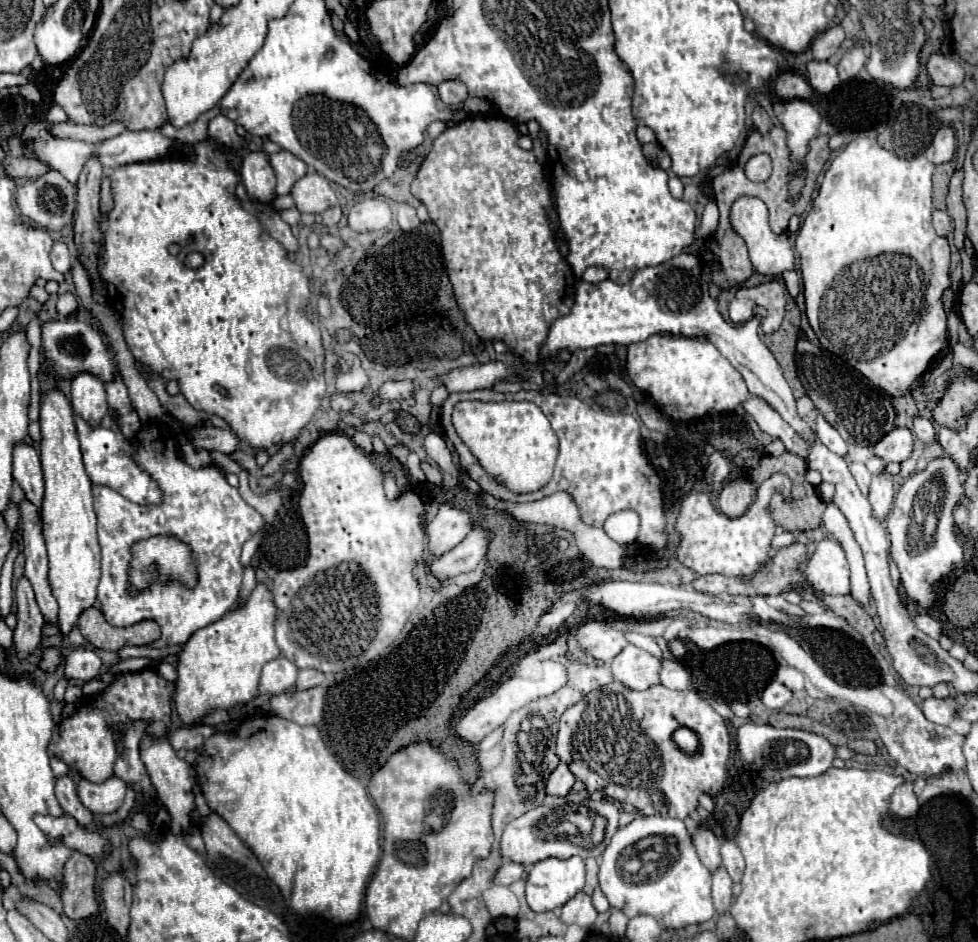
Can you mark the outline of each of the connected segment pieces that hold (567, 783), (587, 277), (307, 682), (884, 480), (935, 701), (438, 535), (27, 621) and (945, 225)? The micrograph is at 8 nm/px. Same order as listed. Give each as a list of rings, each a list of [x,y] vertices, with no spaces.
[[[560,762],[560,764],[554,768],[554,772],[548,776],[544,792],[546,792],[548,796],[566,796],[566,794],[572,790],[574,782],[576,782],[576,778],[574,778],[574,774],[570,772],[570,768],[568,768],[564,762]]]
[[[590,266],[590,268],[586,268],[586,270],[584,270],[584,274],[582,274],[582,278],[580,278],[580,280],[590,282],[590,284],[598,284],[598,282],[602,282],[602,280],[606,280],[606,278],[608,278],[606,270],[596,268],[596,266]]]
[[[300,670],[296,680],[296,690],[308,690],[314,686],[320,686],[324,682],[324,674],[318,670]]]
[[[884,472],[882,476],[874,476],[868,492],[868,502],[872,506],[872,512],[878,520],[884,520],[892,508],[894,502],[894,488],[892,488],[892,476]]]
[[[948,696],[948,698],[928,698],[922,702],[922,712],[928,720],[936,722],[936,724],[950,724],[956,718],[956,698]]]
[[[448,502],[440,504],[438,516],[426,526],[428,532],[428,550],[434,558],[442,556],[444,552],[452,550],[456,544],[460,544],[468,532],[472,530],[470,514],[452,508]]]
[[[20,578],[16,586],[16,618],[18,624],[14,628],[14,648],[18,658],[28,658],[40,644],[40,630],[44,624],[44,616],[36,604],[34,590],[26,578]]]
[[[934,210],[934,214],[932,214],[932,224],[934,224],[934,230],[936,230],[940,236],[946,236],[946,234],[952,230],[952,220],[950,220],[950,216],[948,216],[944,210]]]

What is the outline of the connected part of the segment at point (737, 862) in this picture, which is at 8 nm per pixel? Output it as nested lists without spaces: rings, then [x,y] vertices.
[[[726,840],[720,848],[720,854],[722,854],[722,866],[728,870],[730,878],[734,882],[740,882],[742,874],[744,874],[744,858],[742,858],[742,852],[738,850],[736,842]]]

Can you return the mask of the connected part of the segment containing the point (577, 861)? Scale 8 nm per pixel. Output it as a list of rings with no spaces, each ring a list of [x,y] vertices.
[[[580,856],[574,858],[546,858],[536,862],[526,880],[526,902],[534,912],[556,910],[564,906],[572,896],[576,896],[584,888],[584,860]]]

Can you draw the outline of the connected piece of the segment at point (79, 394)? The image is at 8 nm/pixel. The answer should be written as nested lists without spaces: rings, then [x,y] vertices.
[[[86,372],[78,374],[72,380],[70,402],[72,402],[72,410],[76,416],[90,422],[90,426],[100,426],[102,418],[108,412],[104,382]]]

